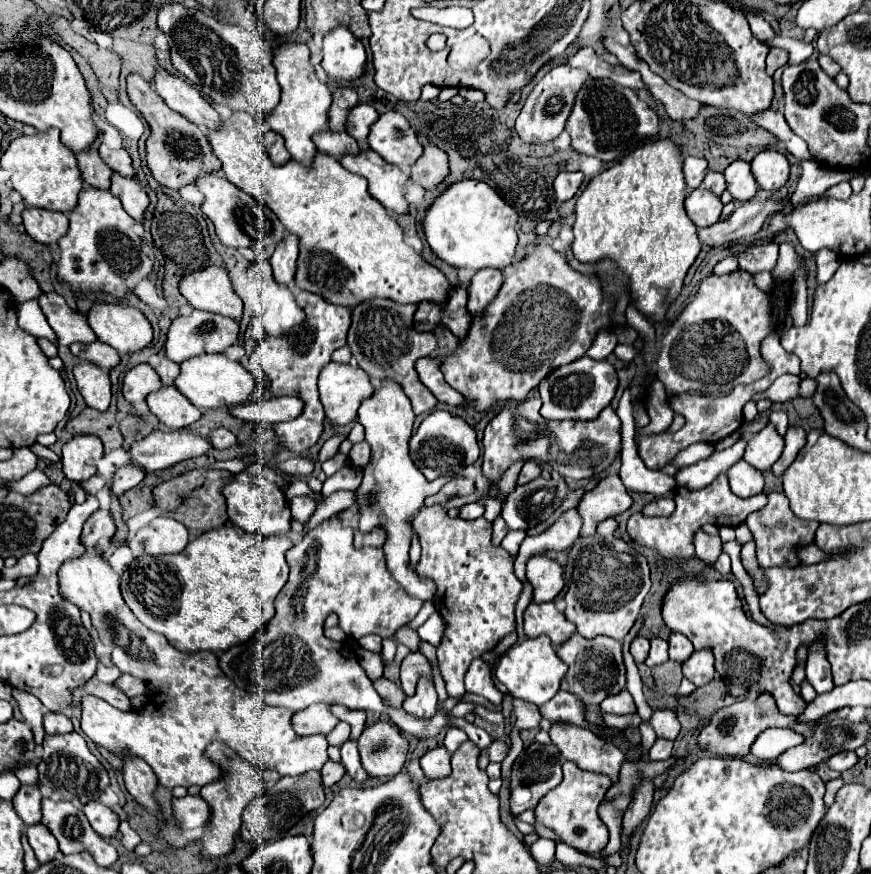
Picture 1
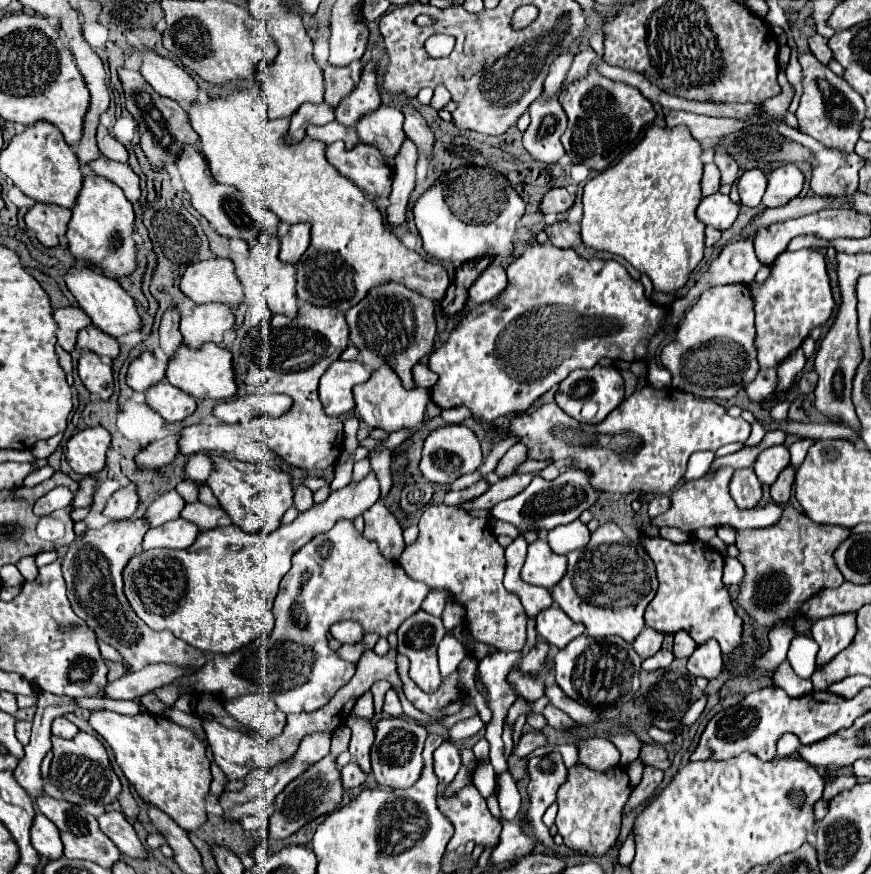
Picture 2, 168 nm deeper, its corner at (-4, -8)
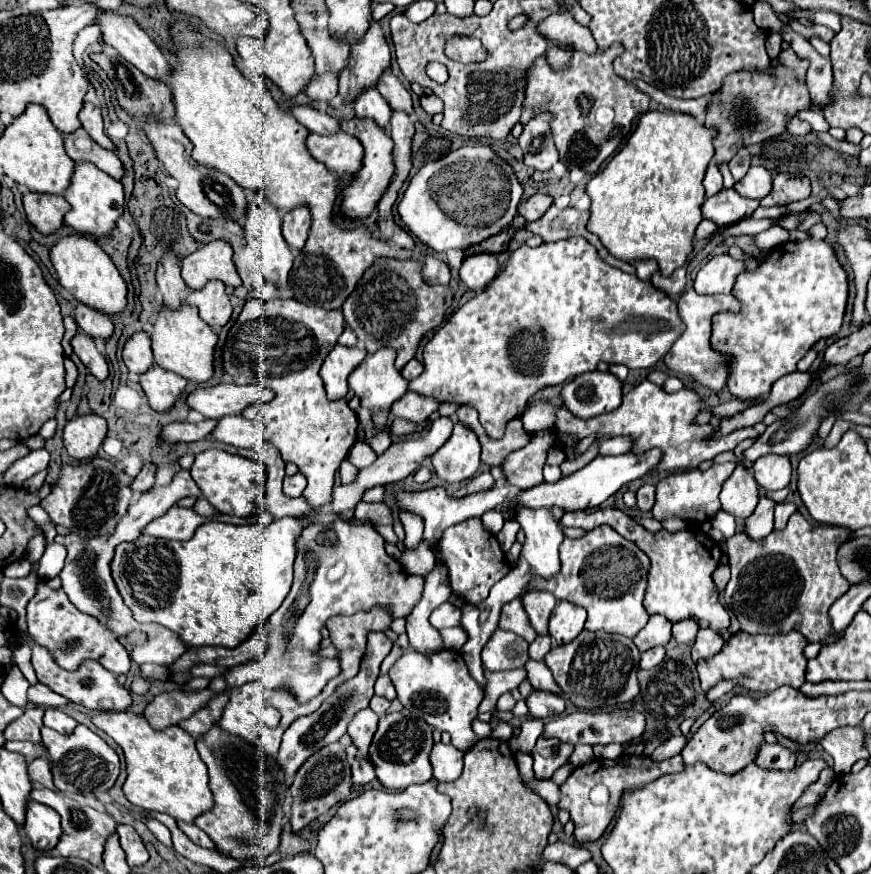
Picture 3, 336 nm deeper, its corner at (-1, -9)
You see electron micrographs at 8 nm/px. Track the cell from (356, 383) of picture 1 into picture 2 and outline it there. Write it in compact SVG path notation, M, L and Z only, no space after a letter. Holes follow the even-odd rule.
M358 360L332 362L320 378L320 400L324 410L332 416L346 416L354 408L352 386L368 380L368 376L370 370Z

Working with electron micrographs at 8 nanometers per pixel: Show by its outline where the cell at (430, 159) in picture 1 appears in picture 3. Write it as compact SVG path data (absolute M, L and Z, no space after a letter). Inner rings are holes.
M387 69L387 71L383 73L383 77L379 79L377 91L387 99L387 103L391 105L391 109L405 111L405 113L411 113L411 115L415 113L409 91L407 91L407 89L401 85L401 81L391 73L391 69Z

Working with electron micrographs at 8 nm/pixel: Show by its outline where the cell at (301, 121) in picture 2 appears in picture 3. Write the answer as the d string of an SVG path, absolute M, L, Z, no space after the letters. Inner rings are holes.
M325 73L325 75L321 75L321 77L315 77L315 79L307 85L305 93L307 93L307 97L309 97L313 103L317 103L317 109L325 111L325 109L331 105L331 101L335 99L335 95L337 95L337 75Z

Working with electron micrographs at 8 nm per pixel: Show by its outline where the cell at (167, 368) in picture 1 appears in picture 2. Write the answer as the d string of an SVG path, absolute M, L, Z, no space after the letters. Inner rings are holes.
M172 306L164 312L162 322L160 322L160 348L164 350L166 356L172 356L176 352L178 344L182 342L178 324L180 324L180 310L176 306Z

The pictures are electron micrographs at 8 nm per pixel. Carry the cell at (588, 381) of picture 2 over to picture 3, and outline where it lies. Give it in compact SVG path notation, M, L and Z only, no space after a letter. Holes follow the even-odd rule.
M609 371L581 373L563 385L561 401L579 419L611 413L621 405L621 381Z

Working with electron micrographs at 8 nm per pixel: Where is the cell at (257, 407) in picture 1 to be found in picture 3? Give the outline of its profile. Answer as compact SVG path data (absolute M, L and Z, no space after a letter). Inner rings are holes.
M227 385L197 389L187 397L191 409L203 413L207 419L221 419L227 415L241 415L247 405L257 401L271 401L273 391L261 385Z

